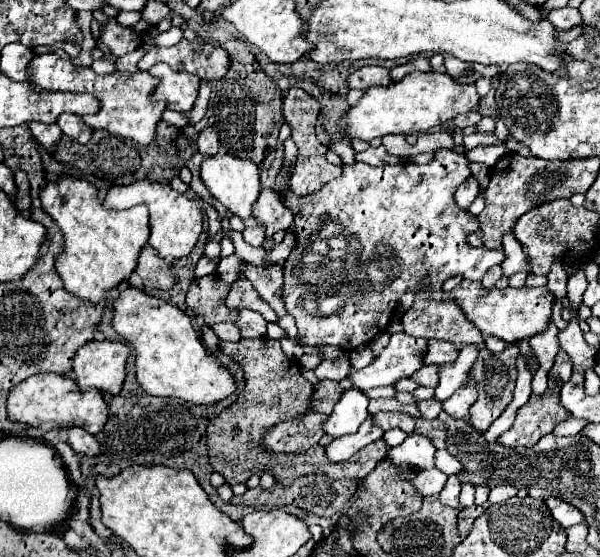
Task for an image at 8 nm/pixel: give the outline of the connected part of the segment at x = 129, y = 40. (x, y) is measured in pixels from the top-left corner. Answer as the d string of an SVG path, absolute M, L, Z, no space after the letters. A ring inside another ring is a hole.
M109 17L107 23L101 25L101 41L115 57L121 57L135 51L143 43L143 33L133 27L123 27L115 17Z

